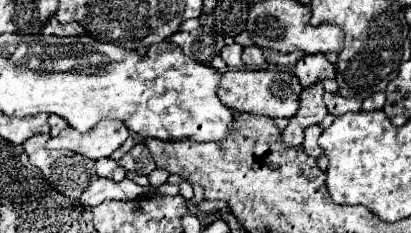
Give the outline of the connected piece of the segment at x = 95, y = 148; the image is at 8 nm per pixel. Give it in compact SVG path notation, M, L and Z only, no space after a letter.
M101 121L87 133L79 133L73 127L63 129L57 137L47 141L47 149L69 149L93 161L109 157L117 147L125 143L129 129L121 121Z

